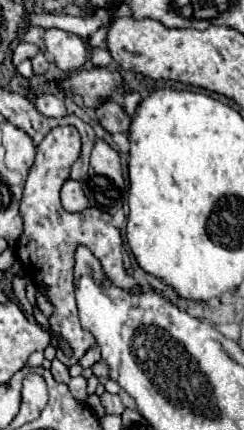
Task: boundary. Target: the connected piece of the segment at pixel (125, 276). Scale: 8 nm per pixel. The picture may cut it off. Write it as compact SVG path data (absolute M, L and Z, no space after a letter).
M55 127L45 139L37 145L35 163L27 175L23 199L21 199L21 215L23 215L23 233L17 243L17 257L21 259L25 273L47 291L47 301L53 305L53 313L49 317L51 331L55 335L69 341L73 347L73 365L81 361L81 357L95 345L95 337L91 331L83 329L79 323L79 313L75 307L75 287L73 287L73 267L75 267L75 247L85 245L99 259L103 273L115 287L131 291L139 295L143 287L139 281L127 273L121 259L121 233L113 227L111 215L99 209L85 209L79 213L69 213L63 209L59 201L59 191L63 183L69 179L71 165L79 159L81 139L75 127Z

